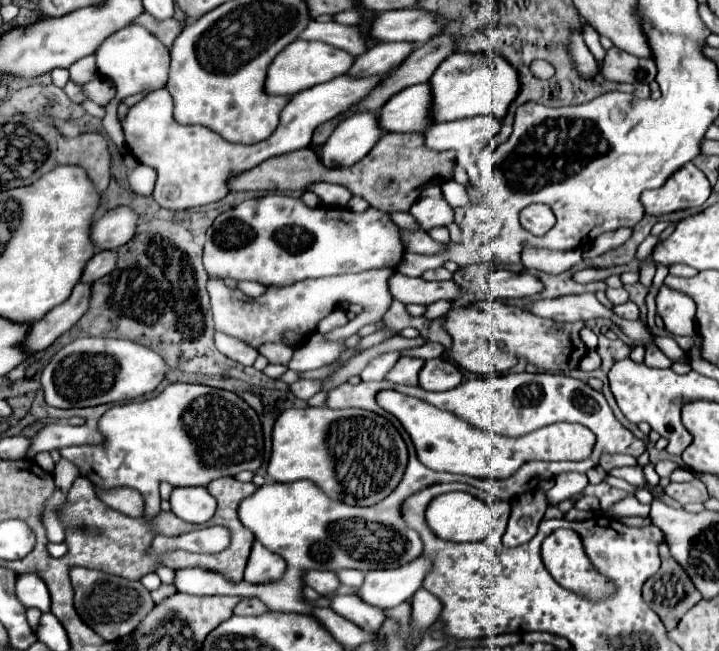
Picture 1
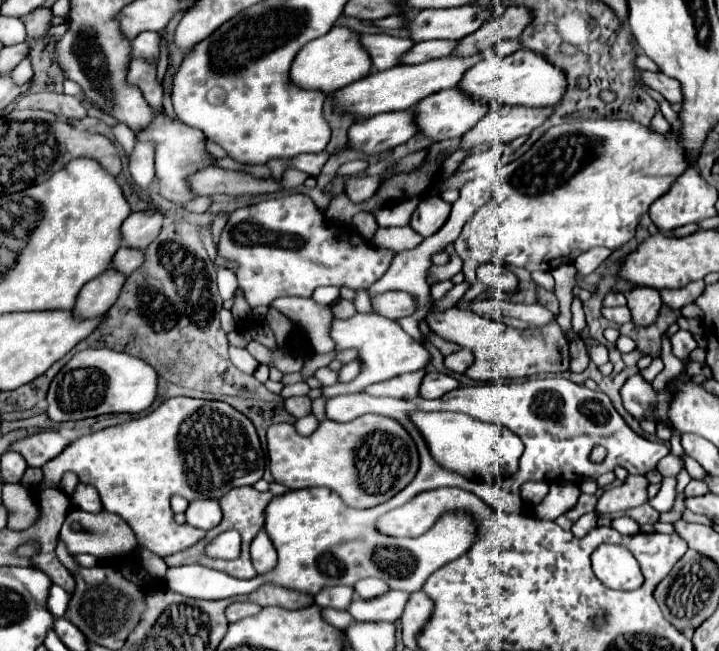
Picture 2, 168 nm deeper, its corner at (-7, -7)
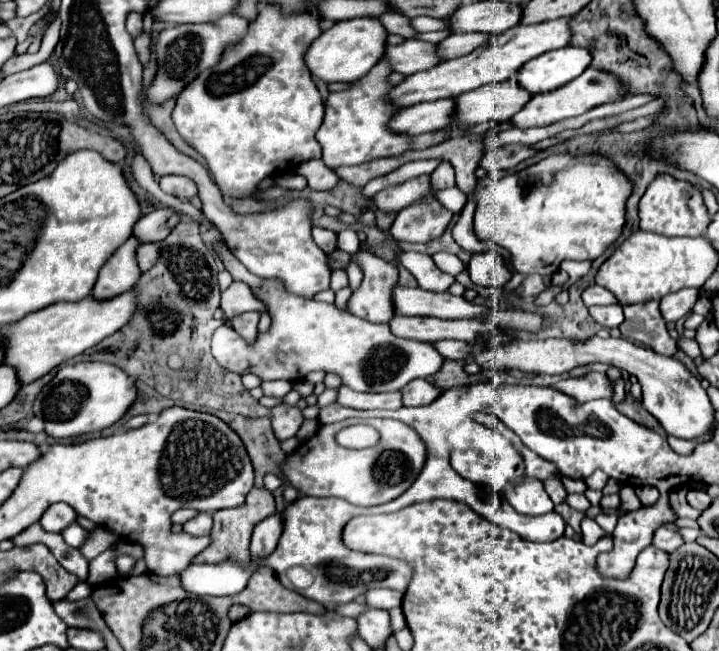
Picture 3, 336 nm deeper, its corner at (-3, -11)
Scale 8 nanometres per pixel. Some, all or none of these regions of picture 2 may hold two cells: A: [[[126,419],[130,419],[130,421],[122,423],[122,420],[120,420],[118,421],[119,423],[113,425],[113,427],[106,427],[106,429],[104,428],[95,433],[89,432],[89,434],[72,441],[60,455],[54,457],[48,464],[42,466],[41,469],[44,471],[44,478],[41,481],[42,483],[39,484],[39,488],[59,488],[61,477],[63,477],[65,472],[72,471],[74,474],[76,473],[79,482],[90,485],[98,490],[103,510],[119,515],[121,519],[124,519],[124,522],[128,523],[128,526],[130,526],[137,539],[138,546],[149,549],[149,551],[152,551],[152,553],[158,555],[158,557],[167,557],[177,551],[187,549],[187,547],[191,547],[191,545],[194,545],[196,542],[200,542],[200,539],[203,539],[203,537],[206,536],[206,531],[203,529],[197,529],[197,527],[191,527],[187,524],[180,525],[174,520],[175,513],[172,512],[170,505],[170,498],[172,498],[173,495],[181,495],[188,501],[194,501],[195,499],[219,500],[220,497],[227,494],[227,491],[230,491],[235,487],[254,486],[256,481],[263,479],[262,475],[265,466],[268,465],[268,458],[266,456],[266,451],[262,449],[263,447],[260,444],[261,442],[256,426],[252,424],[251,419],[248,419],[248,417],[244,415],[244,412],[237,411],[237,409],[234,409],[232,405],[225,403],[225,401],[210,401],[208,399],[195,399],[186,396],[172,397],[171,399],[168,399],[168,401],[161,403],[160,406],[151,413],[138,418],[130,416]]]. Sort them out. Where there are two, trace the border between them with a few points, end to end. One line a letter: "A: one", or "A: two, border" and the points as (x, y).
A: one

